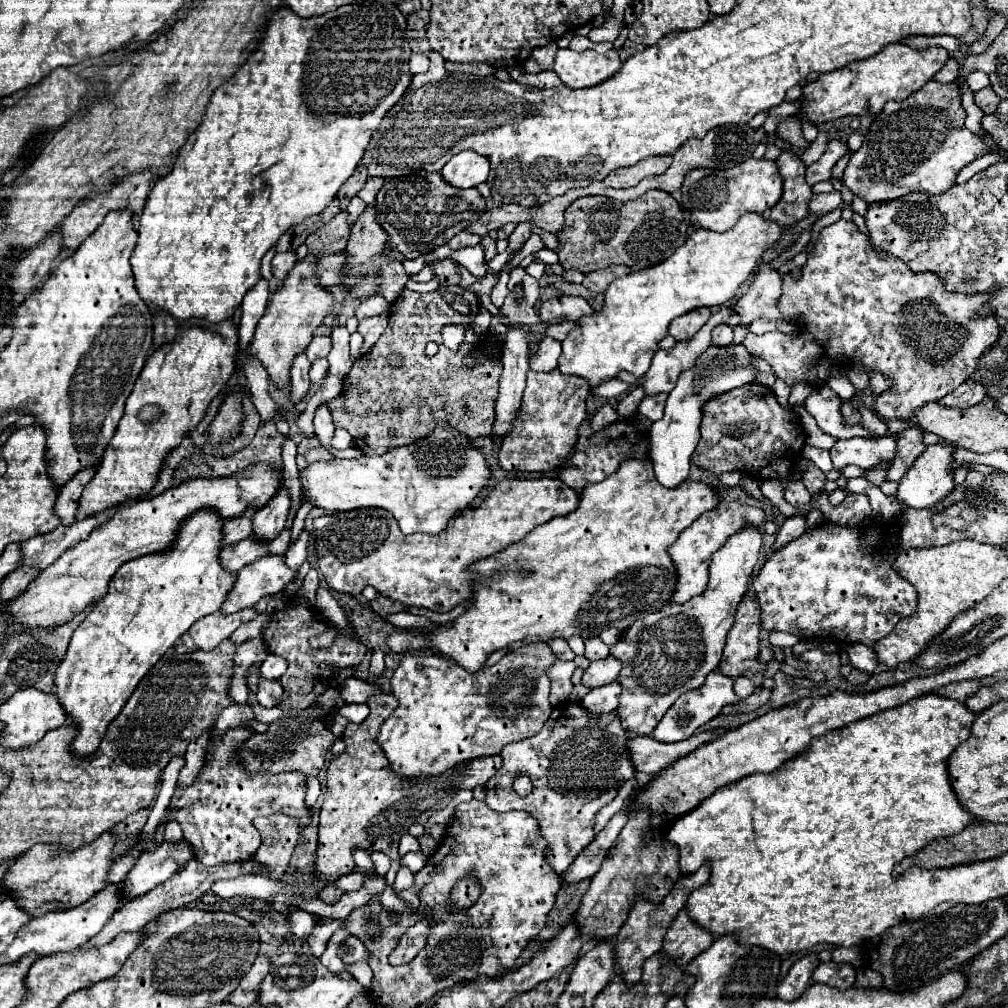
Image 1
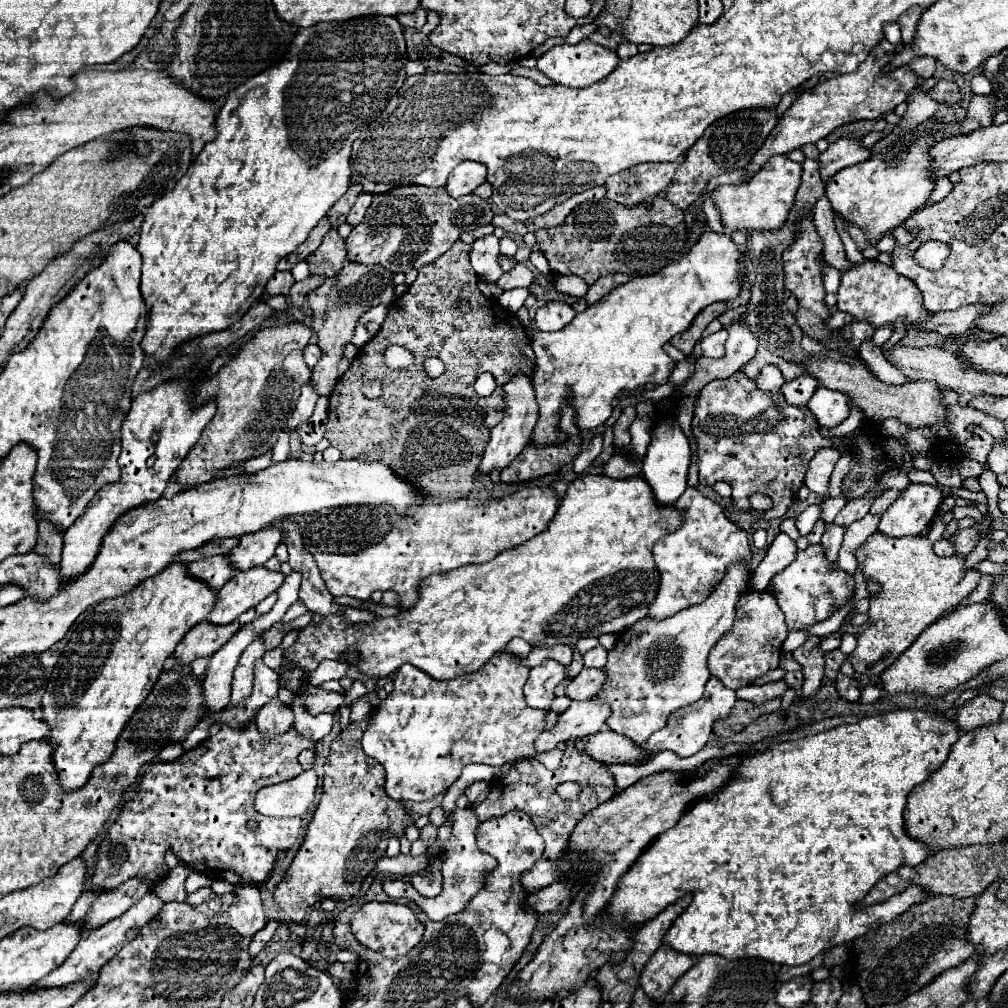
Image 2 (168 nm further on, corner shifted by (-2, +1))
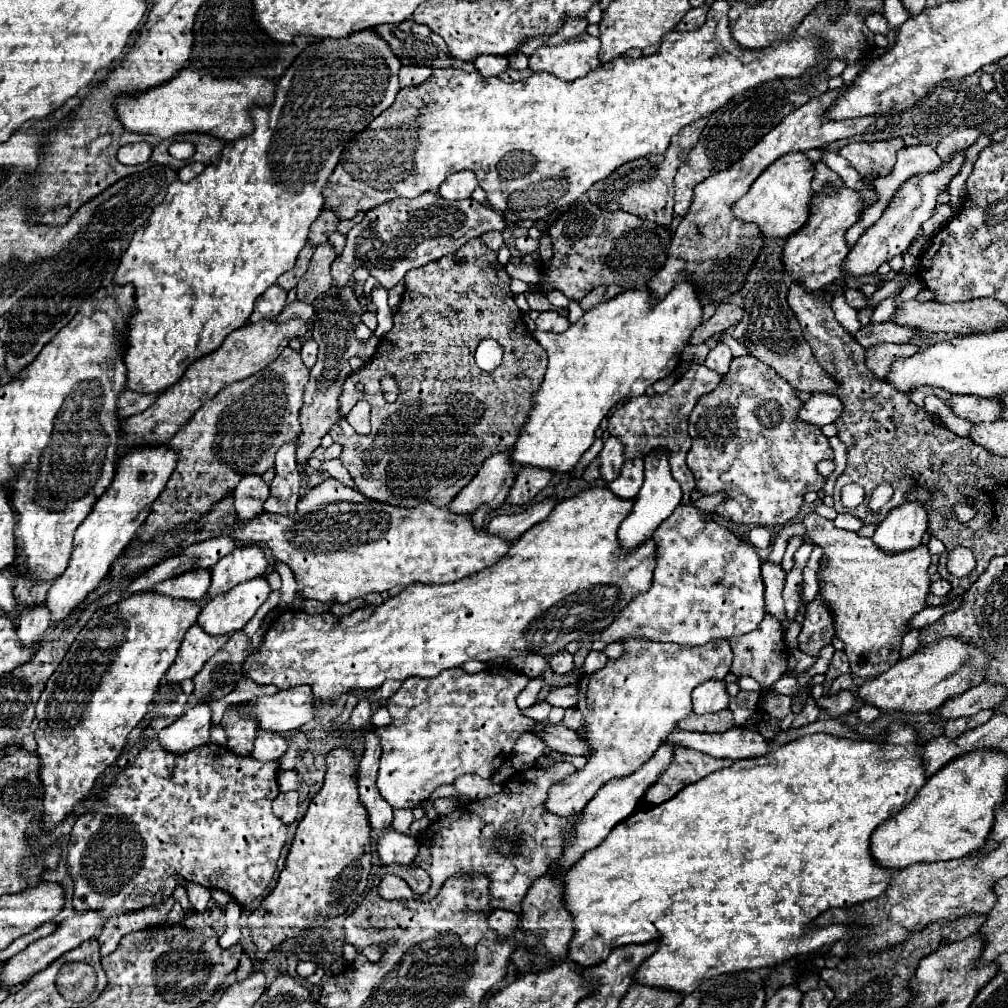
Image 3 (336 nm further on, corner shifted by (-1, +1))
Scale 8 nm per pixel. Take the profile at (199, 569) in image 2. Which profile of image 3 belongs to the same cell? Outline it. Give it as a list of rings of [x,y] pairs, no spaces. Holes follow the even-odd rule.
[[[199,568],[199,570],[185,572],[177,578],[159,582],[151,590],[157,592],[157,594],[163,594],[163,596],[181,598],[181,600],[203,600],[205,594],[207,594],[207,588],[211,584],[209,580],[211,580],[209,570]]]

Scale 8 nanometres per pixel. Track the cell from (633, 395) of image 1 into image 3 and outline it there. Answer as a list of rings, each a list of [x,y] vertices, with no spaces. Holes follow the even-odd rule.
[[[609,436],[599,454],[601,478],[605,482],[615,480],[621,472],[621,466],[623,466],[623,444],[619,444],[619,440],[611,440],[611,436]]]

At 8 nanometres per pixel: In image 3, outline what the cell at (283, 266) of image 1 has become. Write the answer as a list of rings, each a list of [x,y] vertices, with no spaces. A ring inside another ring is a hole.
[[[271,286],[263,296],[259,296],[259,300],[255,302],[255,310],[251,314],[251,322],[259,322],[263,318],[275,318],[277,314],[281,314],[281,310],[285,308],[285,298],[287,294],[279,288],[279,286]]]

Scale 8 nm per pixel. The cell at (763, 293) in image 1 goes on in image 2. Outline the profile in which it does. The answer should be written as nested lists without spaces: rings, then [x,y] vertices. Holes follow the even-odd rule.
[[[740,314],[740,318],[732,322],[726,330],[730,334],[726,340],[726,356],[718,358],[716,362],[700,358],[696,364],[696,372],[692,374],[692,380],[688,380],[688,384],[684,384],[684,388],[678,390],[678,396],[698,394],[710,380],[732,376],[756,354],[758,336],[748,326],[746,314]]]

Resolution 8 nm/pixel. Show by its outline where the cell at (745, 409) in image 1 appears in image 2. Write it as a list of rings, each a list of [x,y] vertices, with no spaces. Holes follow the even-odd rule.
[[[742,372],[712,380],[702,388],[694,406],[692,434],[698,444],[700,482],[728,482],[732,486],[732,498],[742,510],[750,510],[750,494],[760,492],[770,496],[774,508],[762,512],[764,518],[784,516],[804,482],[810,458],[816,450],[830,446],[830,442],[820,436],[818,424],[808,408],[786,404],[780,392],[762,392],[756,382]]]

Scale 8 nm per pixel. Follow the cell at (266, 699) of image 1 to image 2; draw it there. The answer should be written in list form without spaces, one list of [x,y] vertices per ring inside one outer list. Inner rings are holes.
[[[278,696],[264,704],[256,714],[256,724],[260,730],[264,730],[264,738],[272,738],[274,734],[284,732],[284,728],[290,728],[292,722],[294,722],[292,710],[284,702],[280,702]]]

